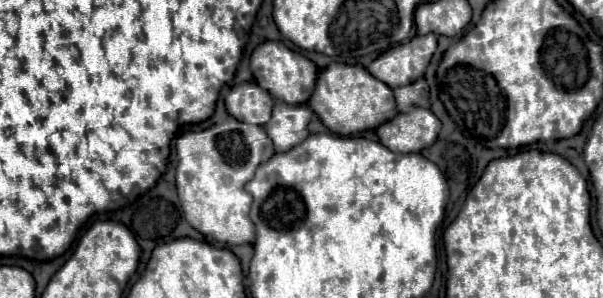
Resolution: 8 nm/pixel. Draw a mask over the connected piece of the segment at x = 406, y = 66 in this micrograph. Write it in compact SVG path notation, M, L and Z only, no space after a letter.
M436 34L414 36L410 42L398 44L388 52L380 54L370 66L368 72L388 84L390 88L406 86L424 76L424 70L436 52Z

